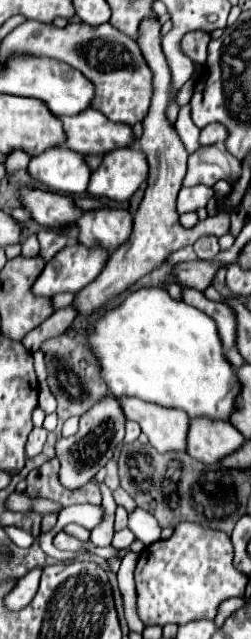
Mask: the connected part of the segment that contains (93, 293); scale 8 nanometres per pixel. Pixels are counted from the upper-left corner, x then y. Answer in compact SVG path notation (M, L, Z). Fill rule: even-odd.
M147 19L141 25L141 35L137 39L143 57L147 57L147 63L151 65L153 71L153 99L151 99L151 107L149 113L143 121L143 137L139 141L141 151L145 151L147 159L149 159L149 179L147 179L147 191L145 197L135 213L133 219L133 231L129 235L129 239L111 253L105 269L101 271L101 275L89 283L83 291L79 291L79 295L75 297L77 303L77 311L79 313L93 313L97 311L103 303L107 303L109 299L117 297L119 293L123 293L125 289L129 289L131 285L135 285L143 275L151 273L155 267L159 267L167 255L171 255L173 251L185 247L185 245L193 245L199 237L203 235L215 235L221 237L225 233L229 233L229 213L221 211L217 215L211 217L211 221L199 221L193 229L185 229L179 223L179 215L175 213L175 197L181 189L185 171L187 171L187 157L189 153L183 149L183 143L179 141L179 135L175 133L175 129L171 127L171 123L165 117L165 109L169 103L169 89L171 89L171 79L169 79L169 69L161 51L161 23L155 19Z

